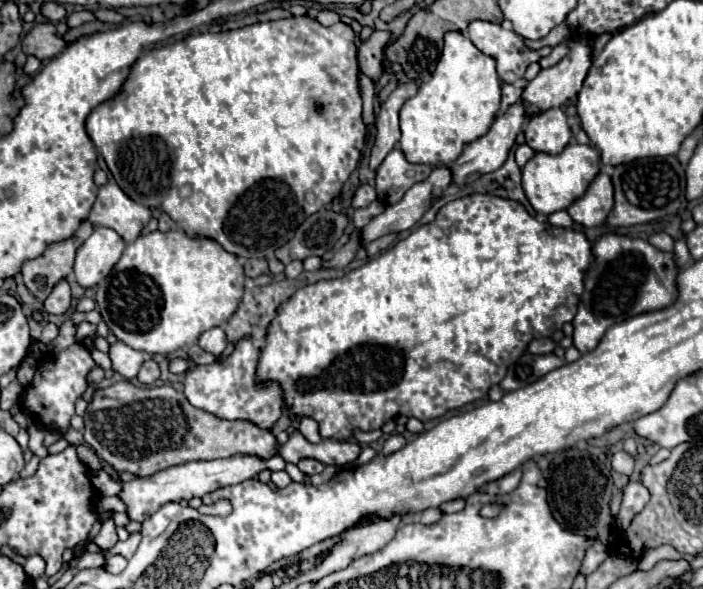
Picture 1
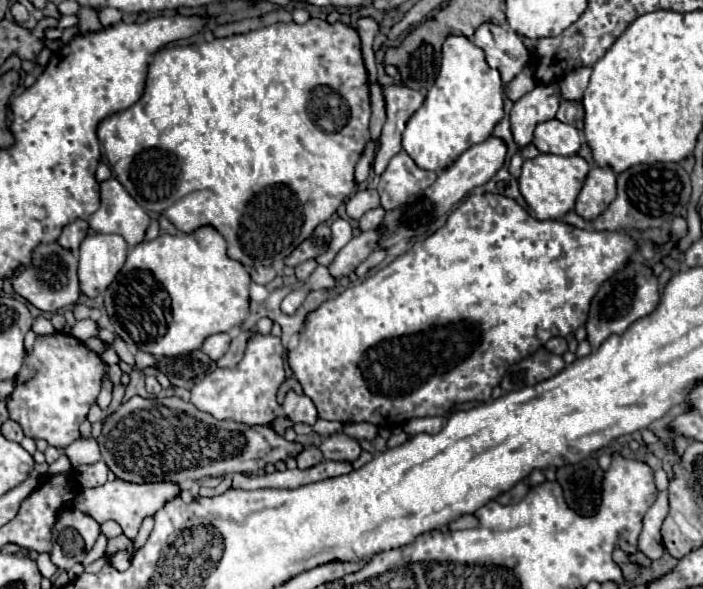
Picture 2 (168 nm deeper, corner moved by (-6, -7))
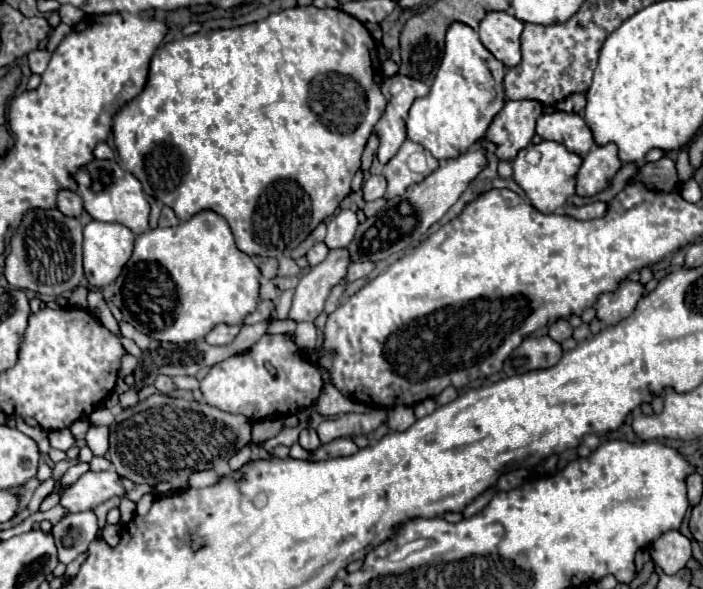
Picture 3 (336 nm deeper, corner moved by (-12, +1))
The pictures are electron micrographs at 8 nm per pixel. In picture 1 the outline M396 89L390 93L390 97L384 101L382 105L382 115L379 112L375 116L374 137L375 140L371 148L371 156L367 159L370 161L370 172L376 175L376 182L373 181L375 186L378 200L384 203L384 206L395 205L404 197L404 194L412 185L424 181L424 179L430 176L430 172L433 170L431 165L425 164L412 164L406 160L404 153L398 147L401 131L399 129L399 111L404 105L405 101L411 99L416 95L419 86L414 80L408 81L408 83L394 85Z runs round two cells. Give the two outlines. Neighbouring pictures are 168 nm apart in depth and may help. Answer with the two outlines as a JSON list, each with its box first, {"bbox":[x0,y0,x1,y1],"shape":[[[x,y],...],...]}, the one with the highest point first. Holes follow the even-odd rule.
[{"bbox":[367,80,419,172],"shape":[[[414,80],[408,81],[408,83],[394,85],[396,89],[390,93],[390,97],[384,101],[382,105],[382,115],[379,112],[375,116],[374,137],[375,140],[371,148],[371,156],[367,159],[370,161],[370,172],[373,172],[382,161],[384,161],[386,155],[397,148],[401,131],[399,129],[399,111],[404,105],[405,101],[411,99],[416,95],[419,86]]]},{"bbox":[373,147,432,206],"shape":[[[399,147],[392,149],[382,164],[373,171],[373,175],[376,175],[373,185],[378,200],[384,203],[384,206],[399,203],[406,191],[412,185],[428,178],[432,170],[431,165],[412,164],[407,161]]]}]

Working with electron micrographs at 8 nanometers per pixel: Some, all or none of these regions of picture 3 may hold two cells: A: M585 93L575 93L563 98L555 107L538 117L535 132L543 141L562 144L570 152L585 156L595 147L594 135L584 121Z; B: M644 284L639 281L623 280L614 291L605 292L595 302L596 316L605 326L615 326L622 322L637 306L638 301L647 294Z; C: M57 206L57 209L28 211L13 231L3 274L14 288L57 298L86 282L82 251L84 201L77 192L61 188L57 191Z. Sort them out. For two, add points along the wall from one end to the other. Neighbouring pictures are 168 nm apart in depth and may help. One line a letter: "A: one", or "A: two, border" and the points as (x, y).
A: two, border (555, 107), (565, 111), (575, 111), (582, 115)
B: one
C: two, border (56, 209), (71, 217), (81, 219)

